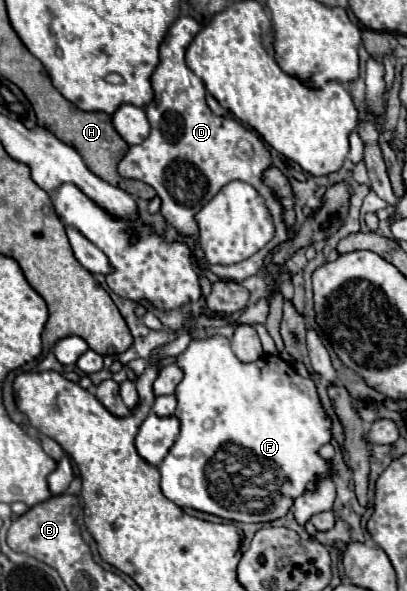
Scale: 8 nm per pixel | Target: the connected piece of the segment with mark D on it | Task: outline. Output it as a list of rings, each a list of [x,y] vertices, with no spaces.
[[[180,16],[170,26],[168,36],[160,44],[160,62],[152,74],[154,100],[146,106],[146,116],[152,128],[150,136],[142,144],[128,148],[126,156],[118,164],[118,174],[122,178],[136,178],[150,184],[156,190],[156,194],[162,198],[162,208],[160,208],[162,216],[184,236],[186,234],[194,236],[198,232],[194,224],[194,214],[208,200],[212,200],[224,184],[232,180],[242,180],[254,186],[258,194],[264,198],[266,208],[272,216],[276,228],[274,238],[254,256],[238,264],[210,266],[210,270],[218,278],[242,282],[250,276],[256,276],[264,268],[264,258],[276,246],[288,240],[288,232],[282,224],[282,206],[276,202],[270,188],[262,182],[262,172],[272,164],[268,148],[264,146],[260,136],[254,130],[246,128],[242,122],[234,118],[216,116],[206,104],[204,82],[184,64],[184,52],[198,32],[200,32],[200,24],[190,16]]]

